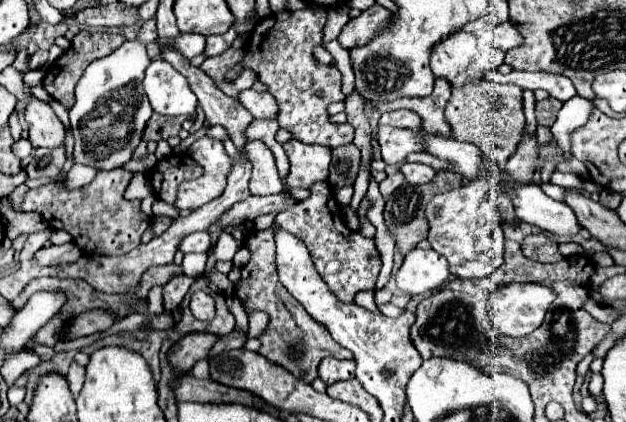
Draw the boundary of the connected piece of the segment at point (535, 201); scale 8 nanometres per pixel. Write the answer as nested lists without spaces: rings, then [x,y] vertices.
[[[530,183],[528,189],[522,187],[512,199],[516,217],[558,237],[574,237],[582,231],[580,221],[574,211],[564,201],[550,199],[540,185]]]

